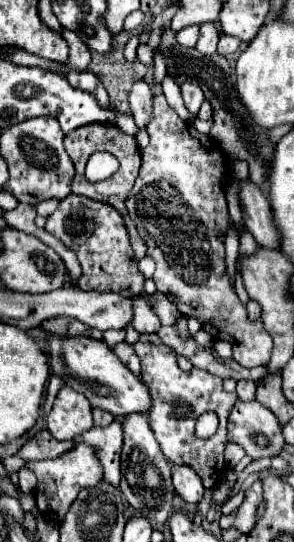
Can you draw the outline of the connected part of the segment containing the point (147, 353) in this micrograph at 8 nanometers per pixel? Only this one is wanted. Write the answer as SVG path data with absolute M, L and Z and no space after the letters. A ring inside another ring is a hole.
M154 333L152 335L140 335L140 339L134 343L136 355L142 365L140 377L150 387L150 395L154 399L154 405L148 413L150 427L156 435L156 441L162 447L162 453L168 461L176 465L188 465L192 467L200 479L204 481L206 489L212 489L218 481L224 479L226 473L226 459L224 459L224 447L226 447L226 423L228 415L238 401L236 393L228 393L222 387L222 379L192 367L190 373L184 373L176 365L176 355L170 347L166 347ZM214 411L220 419L218 431L212 435L212 439L198 439L196 435L196 421L202 413Z

